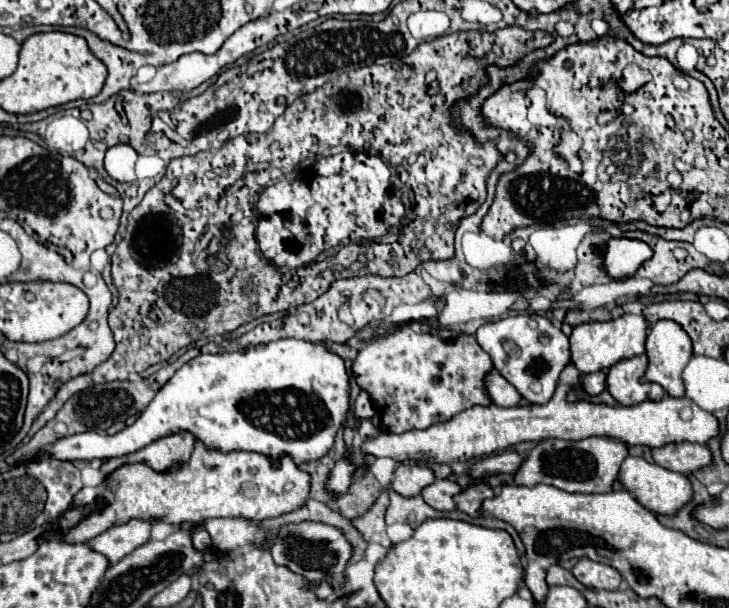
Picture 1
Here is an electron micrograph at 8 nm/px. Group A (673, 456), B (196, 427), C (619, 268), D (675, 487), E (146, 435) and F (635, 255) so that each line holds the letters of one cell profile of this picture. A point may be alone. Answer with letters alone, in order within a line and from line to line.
A
B E
C F
D

